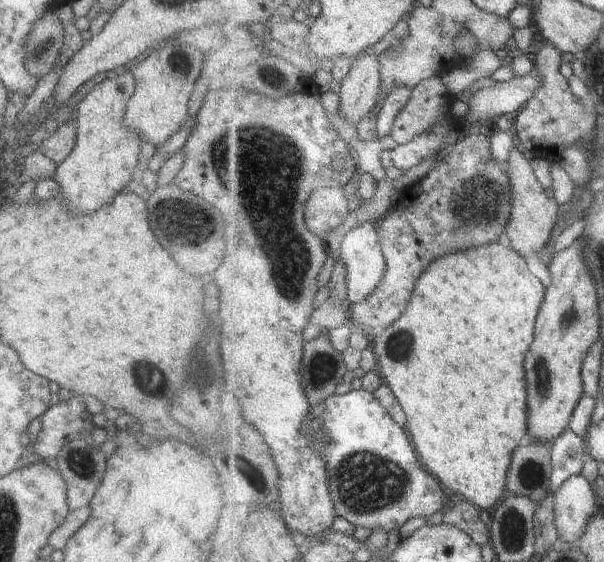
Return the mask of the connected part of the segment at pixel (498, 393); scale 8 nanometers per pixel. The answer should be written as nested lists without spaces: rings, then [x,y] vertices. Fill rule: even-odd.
[[[499,243],[474,246],[438,258],[436,262],[432,262],[428,266],[428,270],[418,280],[416,290],[414,290],[414,302],[410,302],[410,310],[406,310],[406,314],[402,314],[398,322],[389,326],[379,337],[373,340],[373,347],[377,352],[385,382],[396,392],[396,396],[400,398],[400,402],[404,406],[407,420],[410,420],[408,425],[410,434],[416,440],[416,446],[422,454],[424,464],[428,466],[428,471],[459,499],[473,503],[483,510],[490,510],[496,504],[502,504],[506,498],[509,473],[514,463],[513,457],[530,434],[526,360],[528,359],[528,352],[536,340],[537,320],[547,297],[547,287],[542,284],[537,276],[532,274],[528,262],[524,258],[525,256],[518,250],[513,247],[505,248]]]

